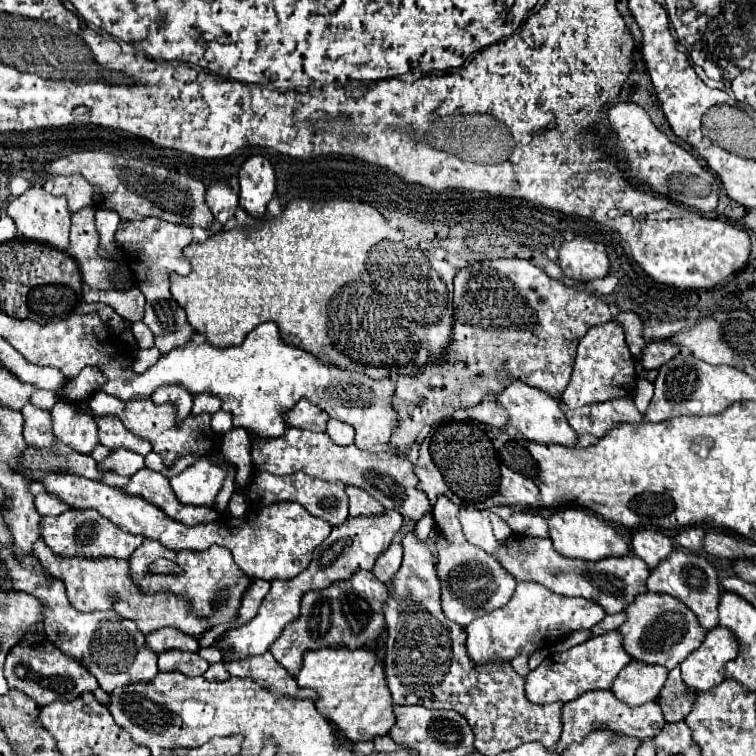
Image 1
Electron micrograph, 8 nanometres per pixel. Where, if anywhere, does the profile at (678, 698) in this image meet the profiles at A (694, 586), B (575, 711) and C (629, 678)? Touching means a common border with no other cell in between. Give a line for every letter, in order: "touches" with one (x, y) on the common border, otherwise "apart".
A: apart
B: touches (661, 710)
C: touches (663, 685)

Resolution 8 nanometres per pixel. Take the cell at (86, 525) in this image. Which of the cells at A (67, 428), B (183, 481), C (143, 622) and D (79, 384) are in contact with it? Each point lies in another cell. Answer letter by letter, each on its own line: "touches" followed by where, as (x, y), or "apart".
A: apart
B: apart
C: touches (78, 556)
D: apart

